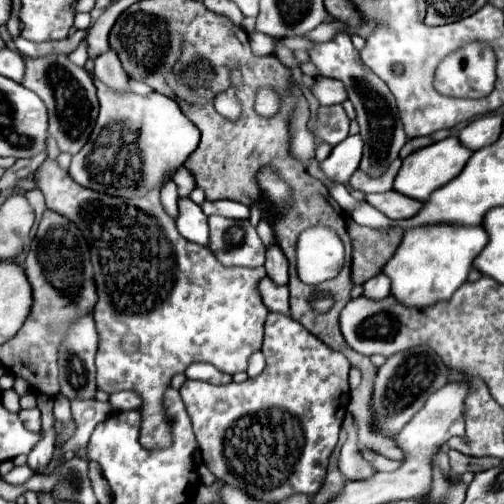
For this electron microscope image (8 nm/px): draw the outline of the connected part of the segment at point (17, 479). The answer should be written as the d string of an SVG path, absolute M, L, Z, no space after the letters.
M20 465L20 467L14 467L8 475L4 475L4 479L6 479L8 483L24 483L24 481L28 481L32 475L34 475L34 471L32 471L28 465Z

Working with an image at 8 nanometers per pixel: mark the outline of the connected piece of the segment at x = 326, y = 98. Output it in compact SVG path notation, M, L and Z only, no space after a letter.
M314 77L314 85L312 87L306 87L306 89L312 93L312 97L320 105L336 105L336 103L342 103L346 99L344 87L336 79Z

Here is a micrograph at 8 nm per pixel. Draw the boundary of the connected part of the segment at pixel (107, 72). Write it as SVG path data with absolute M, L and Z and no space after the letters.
M108 49L106 53L102 53L94 59L94 73L96 73L96 77L100 77L100 81L106 81L106 85L110 89L128 91L128 89L124 89L124 69L118 61L118 55L112 49Z

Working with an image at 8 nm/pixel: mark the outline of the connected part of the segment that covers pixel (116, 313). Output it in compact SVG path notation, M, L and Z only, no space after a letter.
M46 161L42 163L40 167L40 183L38 183L40 191L44 193L44 199L46 199L46 207L52 209L52 211L60 211L64 213L64 217L68 217L70 221L74 221L80 231L84 233L88 245L90 245L90 255L92 255L92 265L94 265L94 281L96 281L96 287L98 287L98 303L94 307L94 321L96 321L96 329L98 329L98 335L100 335L100 343L98 343L98 353L96 353L96 383L98 383L98 389L106 391L108 395L110 393L116 393L116 391L134 391L142 397L142 405L140 405L140 445L148 451L152 449L166 449L172 445L172 423L166 415L166 409L164 409L164 393L166 389L170 387L170 379L176 375L176 373L184 373L192 363L210 363L214 365L216 369L224 371L224 373L238 373L238 371L246 371L248 367L248 359L262 349L262 337L264 337L264 321L266 321L266 315L270 313L268 307L264 305L262 301L262 295L258 291L258 283L266 277L264 273L264 267L260 269L244 269L244 267L224 267L216 261L216 257L202 245L198 243L192 243L192 241L186 241L176 225L174 225L174 219L164 211L162 203L160 203L160 187L154 187L150 189L146 195L142 197L112 197L112 195L104 195L104 193L98 193L98 191L92 191L92 189L86 189L86 187L80 187L78 183L72 181L72 177L62 171L56 161Z

